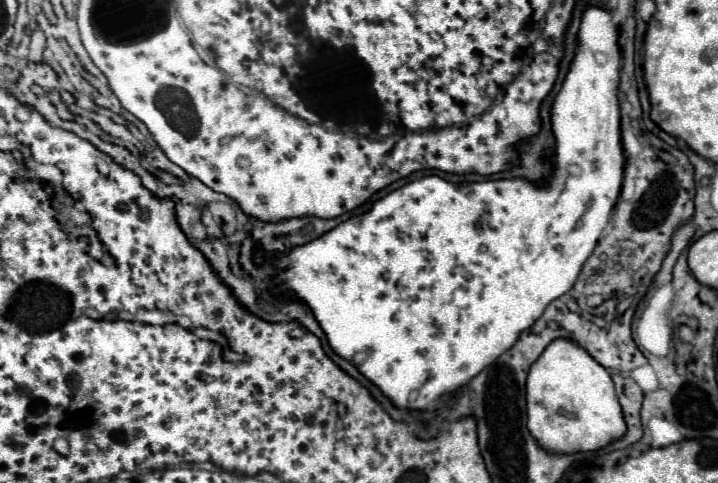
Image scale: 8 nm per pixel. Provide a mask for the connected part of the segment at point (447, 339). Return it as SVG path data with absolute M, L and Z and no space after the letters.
M589 7L583 13L581 29L579 29L579 49L571 63L571 69L565 77L565 83L555 97L553 109L551 109L551 123L553 133L557 139L555 145L555 171L549 177L547 187L535 187L533 183L527 183L525 179L499 179L499 181L483 181L483 183L469 183L469 185L455 185L449 183L437 175L429 175L417 181L411 181L403 185L397 191L391 191L383 199L375 201L371 211L359 217L353 217L317 241L311 241L309 245L301 245L293 249L289 255L281 255L277 261L279 275L275 277L275 291L293 291L295 297L303 299L315 313L315 319L319 321L321 329L327 335L329 345L333 351L347 361L351 361L369 381L373 381L397 407L411 407L411 409L435 409L439 405L439 397L443 393L453 393L461 385L465 385L471 377L475 377L485 365L493 363L505 349L517 341L519 333L529 329L545 311L545 307L567 293L583 263L591 255L591 251L597 245L597 239L601 237L609 215L613 211L613 205L619 199L621 183L623 183L623 153L619 147L619 123L621 123L621 105L619 105L619 67L621 67L621 49L617 45L617 29L611 23L611 15L605 9Z

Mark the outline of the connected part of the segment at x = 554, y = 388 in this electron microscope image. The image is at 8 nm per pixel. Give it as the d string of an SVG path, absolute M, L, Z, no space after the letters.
M553 341L531 365L527 377L527 427L539 447L553 455L597 451L625 435L621 405L611 375L573 341Z

